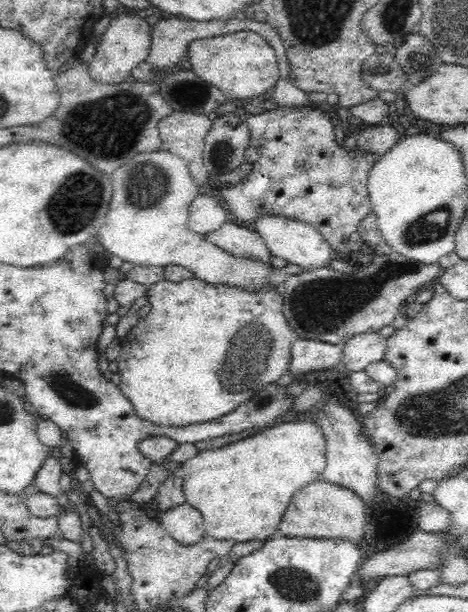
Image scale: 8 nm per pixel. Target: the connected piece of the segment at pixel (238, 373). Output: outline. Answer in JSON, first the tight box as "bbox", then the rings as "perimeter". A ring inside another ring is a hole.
{"bbox":[116,276,298,427],"perimeter":[[[191,276],[190,278],[180,281],[159,280],[156,284],[148,287],[147,300],[151,304],[151,310],[146,316],[140,317],[140,320],[133,328],[122,338],[122,352],[116,360],[117,372],[120,374],[120,383],[118,388],[120,393],[130,401],[136,415],[144,420],[150,421],[152,424],[162,425],[162,427],[181,427],[182,425],[191,425],[203,423],[220,418],[232,409],[238,408],[242,402],[246,402],[254,392],[260,388],[276,382],[282,378],[284,374],[289,372],[291,361],[291,346],[298,339],[298,336],[292,331],[282,310],[282,296],[280,289],[272,289],[271,291],[248,292],[244,288],[234,287],[234,285],[223,285],[206,283],[206,281]]]}

